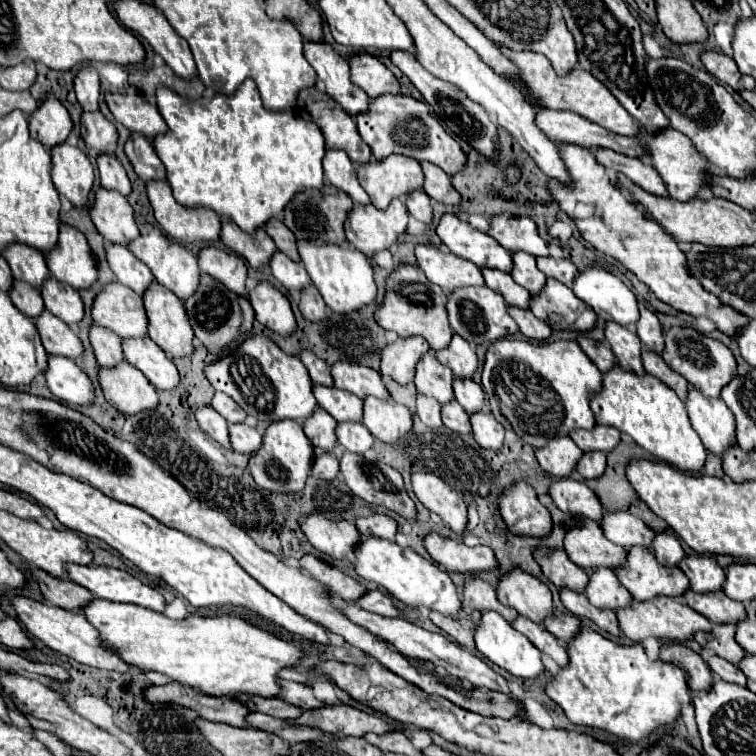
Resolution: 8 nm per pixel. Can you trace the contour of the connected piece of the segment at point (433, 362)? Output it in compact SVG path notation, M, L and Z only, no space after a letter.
M428 352L416 366L416 390L418 394L436 398L440 404L448 404L454 400L454 374L442 366L436 358L434 352Z

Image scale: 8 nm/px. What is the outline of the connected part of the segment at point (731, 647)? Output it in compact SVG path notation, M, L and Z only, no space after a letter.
M726 624L726 626L714 626L710 632L698 632L694 634L694 640L702 648L714 650L718 656L736 666L742 662L742 658L746 658L746 652L736 642L734 634L736 634L736 624Z

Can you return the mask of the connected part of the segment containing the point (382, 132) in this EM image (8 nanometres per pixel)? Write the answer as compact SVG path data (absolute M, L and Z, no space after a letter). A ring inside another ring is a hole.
M386 94L382 98L374 98L370 106L370 114L360 114L356 118L358 132L362 140L370 146L376 160L384 160L390 154L404 154L420 162L424 160L432 162L440 166L448 176L454 176L466 168L468 156L464 154L460 144L442 128L442 124L426 108L430 108L426 102L418 102L412 96ZM408 136L416 136L416 142L424 142L424 144L402 144L402 142L408 142Z

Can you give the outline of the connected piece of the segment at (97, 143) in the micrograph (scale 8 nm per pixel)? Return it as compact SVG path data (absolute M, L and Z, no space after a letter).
M100 112L98 114L82 114L84 126L84 142L96 154L114 154L110 146L118 144L118 130L112 122L108 122Z

